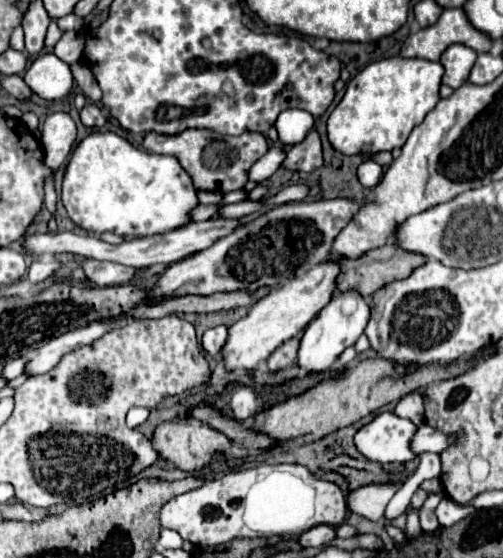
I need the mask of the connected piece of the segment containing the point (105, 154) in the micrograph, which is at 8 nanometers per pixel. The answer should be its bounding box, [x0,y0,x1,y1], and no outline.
[62,133,198,237]

